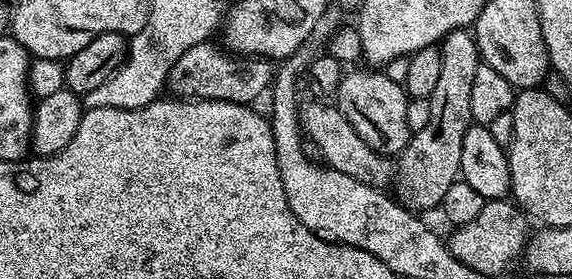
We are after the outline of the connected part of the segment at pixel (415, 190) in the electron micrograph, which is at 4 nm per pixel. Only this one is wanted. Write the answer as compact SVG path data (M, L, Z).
M458 28L443 37L438 49L441 54L441 75L430 99L429 123L412 135L407 147L399 153L393 172L395 199L416 214L427 214L423 212L430 208L438 209L449 186L460 179L461 142L465 138L465 130L469 130L473 123L469 93L477 66L481 63L475 37L468 29Z

